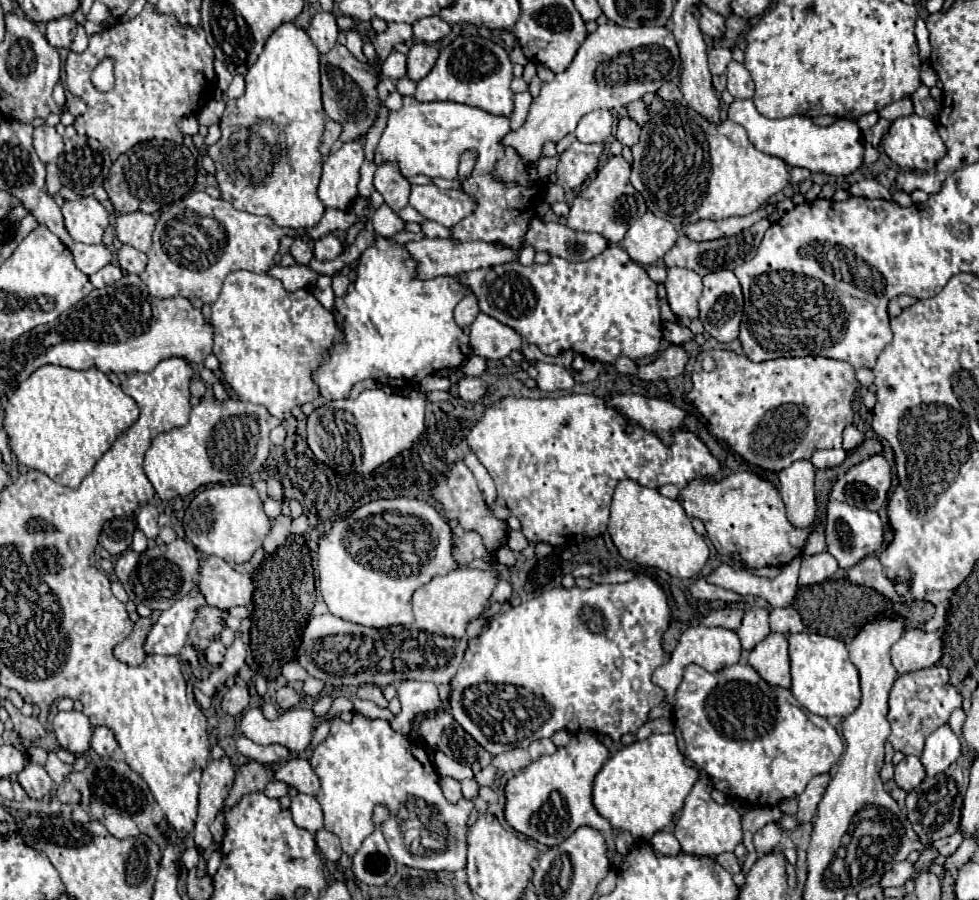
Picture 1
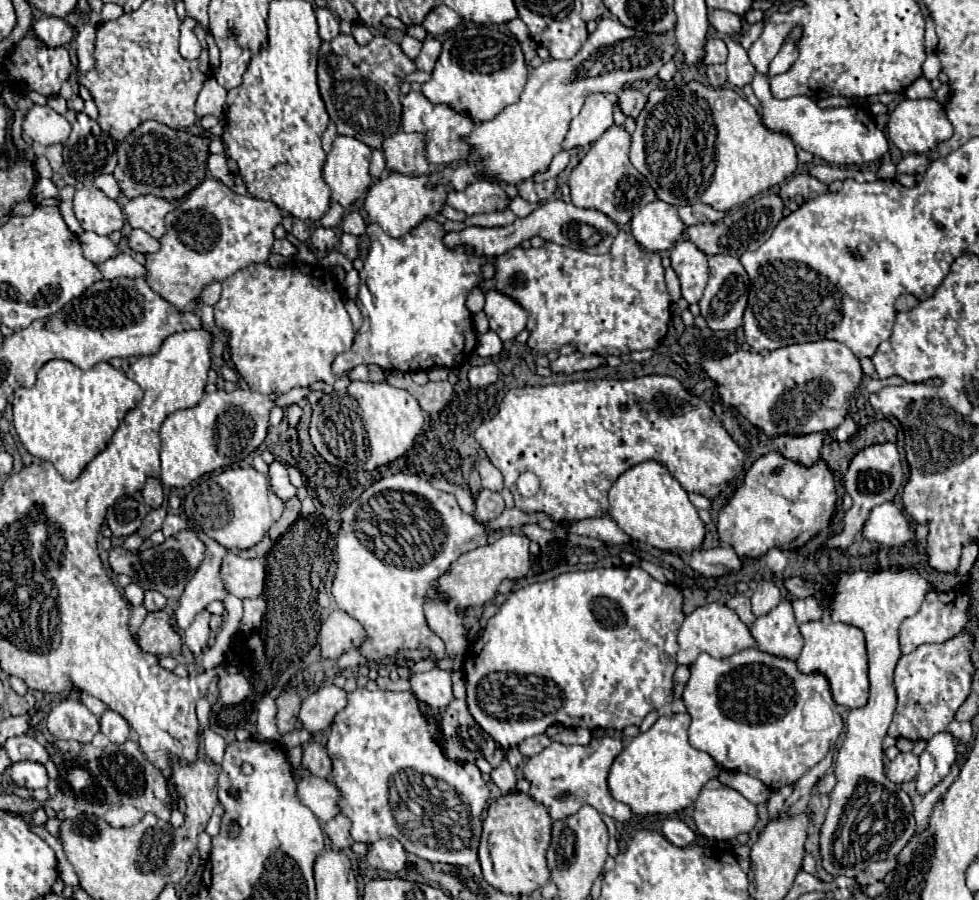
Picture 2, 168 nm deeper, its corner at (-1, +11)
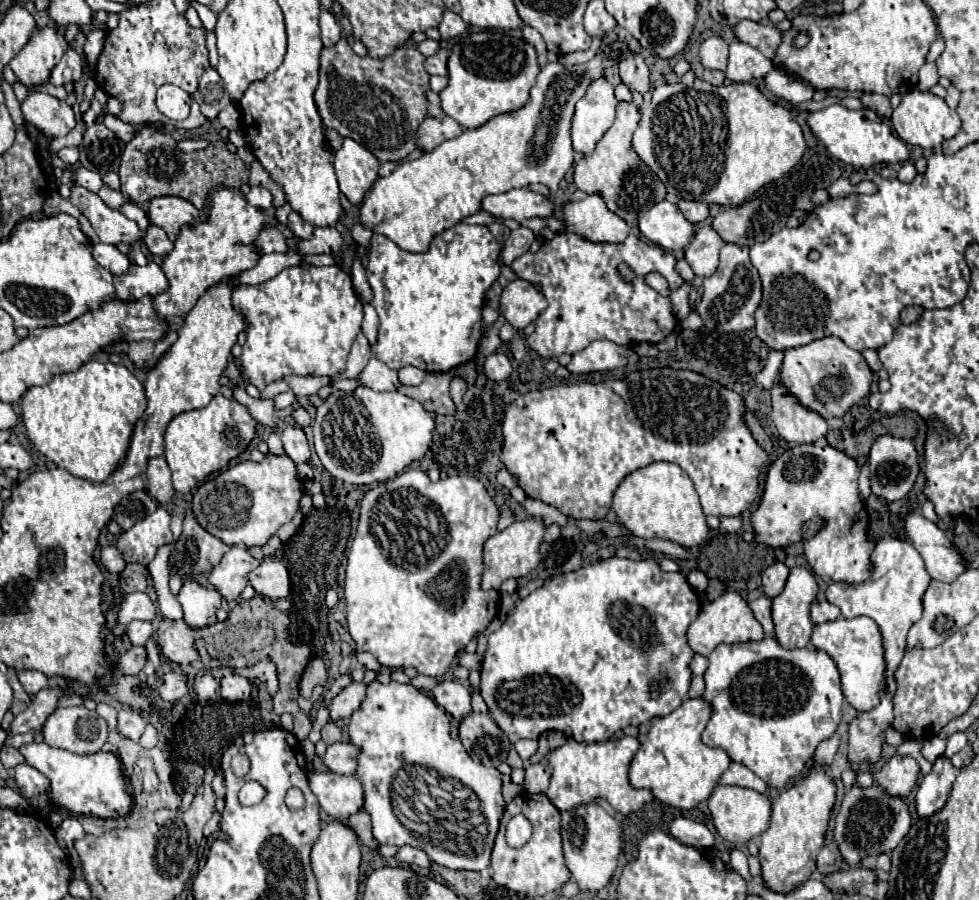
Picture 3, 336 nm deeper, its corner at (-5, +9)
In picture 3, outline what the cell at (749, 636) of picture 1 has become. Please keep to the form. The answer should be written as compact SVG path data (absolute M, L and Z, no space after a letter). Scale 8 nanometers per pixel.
M774 562L772 566L768 566L762 572L762 586L768 598L774 598L776 594L780 594L780 590L784 590L784 582L788 578L788 568L784 562Z

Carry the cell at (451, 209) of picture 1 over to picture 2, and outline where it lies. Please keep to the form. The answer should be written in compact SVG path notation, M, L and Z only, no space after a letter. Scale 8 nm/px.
M476 180L476 182L470 182L464 190L450 190L446 194L446 204L470 216L478 212L504 210L510 204L510 198L498 184Z

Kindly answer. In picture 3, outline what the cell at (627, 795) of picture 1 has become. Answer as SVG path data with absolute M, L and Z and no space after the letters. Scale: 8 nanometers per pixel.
M686 698L674 712L656 718L630 764L632 786L652 790L654 798L680 810L690 810L704 802L732 762L726 750L712 748L702 742L702 730L710 716L710 702L704 698Z

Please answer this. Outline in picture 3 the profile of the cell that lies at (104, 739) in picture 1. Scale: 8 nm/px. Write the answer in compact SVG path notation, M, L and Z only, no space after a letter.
M124 708L124 710L120 710L120 714L118 714L118 732L120 732L122 736L126 736L126 738L138 740L138 738L142 736L146 724L148 724L146 718L144 718L140 712L132 710L132 708Z

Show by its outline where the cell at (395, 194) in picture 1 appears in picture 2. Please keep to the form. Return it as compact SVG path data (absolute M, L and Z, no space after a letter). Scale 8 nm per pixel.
M396 132L390 138L384 138L382 152L390 172L404 176L424 176L432 172L432 166L424 158L424 142L420 134Z

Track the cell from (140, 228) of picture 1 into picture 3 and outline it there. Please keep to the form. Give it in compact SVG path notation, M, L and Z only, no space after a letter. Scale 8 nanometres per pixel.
M178 196L154 198L148 208L148 220L164 228L168 238L172 238L172 242L178 238L180 228L198 222L198 216L200 216L198 208L194 208L192 202Z

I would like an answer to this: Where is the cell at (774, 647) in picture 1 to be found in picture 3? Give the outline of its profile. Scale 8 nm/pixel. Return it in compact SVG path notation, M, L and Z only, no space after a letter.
M794 566L790 570L790 576L786 580L786 586L784 590L772 600L772 618L774 618L774 624L776 624L776 638L782 646L788 646L788 648L804 648L808 642L810 642L810 636L812 636L812 620L810 620L810 604L814 602L818 594L818 584L816 584L816 578L814 574L804 568L804 566Z

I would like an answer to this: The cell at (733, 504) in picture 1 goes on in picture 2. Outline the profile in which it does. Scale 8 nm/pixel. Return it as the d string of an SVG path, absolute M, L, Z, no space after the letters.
M778 452L760 456L744 474L742 484L720 508L716 528L720 540L730 544L740 558L762 558L770 548L796 550L806 544L834 514L836 488L832 472L820 460L812 468L784 460Z

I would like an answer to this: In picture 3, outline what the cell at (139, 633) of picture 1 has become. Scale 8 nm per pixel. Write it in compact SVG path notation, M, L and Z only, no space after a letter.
M162 620L158 626L156 642L166 658L180 666L194 666L202 668L198 650L194 646L194 630L184 620Z

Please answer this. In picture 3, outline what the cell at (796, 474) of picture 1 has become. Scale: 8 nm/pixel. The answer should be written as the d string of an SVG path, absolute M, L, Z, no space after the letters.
M774 380L774 386L770 388L770 398L772 398L772 422L786 442L812 444L826 436L828 432L826 420L818 412L798 402L780 380Z

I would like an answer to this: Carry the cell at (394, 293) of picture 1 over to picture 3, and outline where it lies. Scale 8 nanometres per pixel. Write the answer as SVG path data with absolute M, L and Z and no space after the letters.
M460 222L454 228L438 234L432 240L430 250L424 254L404 252L392 240L374 234L372 246L368 250L370 262L366 270L370 286L374 290L372 306L380 316L380 332L376 346L372 346L372 354L394 370L406 364L414 364L426 372L448 372L472 360L478 350L478 342L486 332L486 326L482 322L482 306L488 288L500 276L498 256L498 240L490 234L488 226L472 226Z

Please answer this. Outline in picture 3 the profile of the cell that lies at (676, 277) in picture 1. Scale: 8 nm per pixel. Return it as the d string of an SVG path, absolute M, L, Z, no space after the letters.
M710 224L700 226L692 242L684 250L686 260L692 266L694 274L702 278L706 278L708 274L714 274L718 266L718 252L722 246L724 246L724 240L718 236L718 232Z

